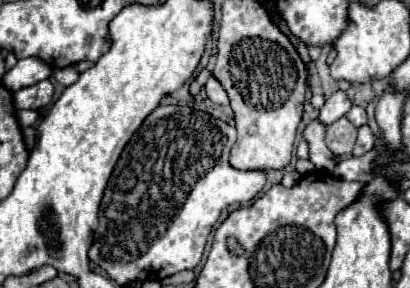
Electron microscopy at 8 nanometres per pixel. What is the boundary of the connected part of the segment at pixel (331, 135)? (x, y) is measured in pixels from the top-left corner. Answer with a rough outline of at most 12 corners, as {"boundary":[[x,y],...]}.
{"boundary":[[341,117],[327,127],[325,143],[335,155],[351,153],[357,127]]}

